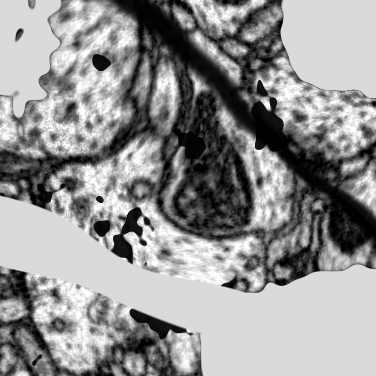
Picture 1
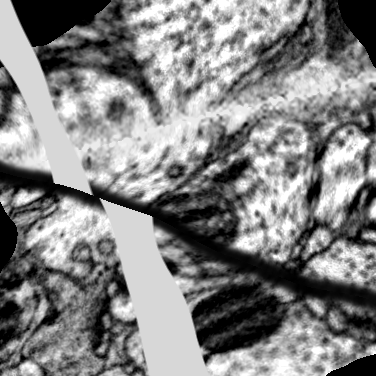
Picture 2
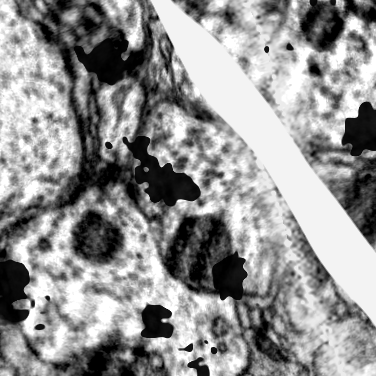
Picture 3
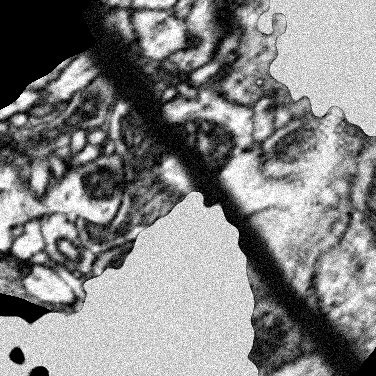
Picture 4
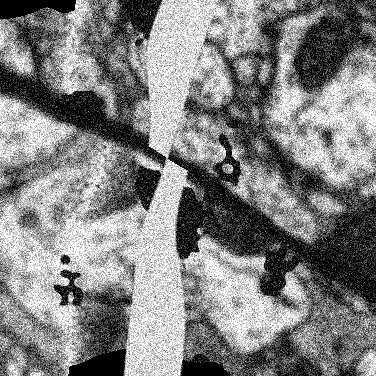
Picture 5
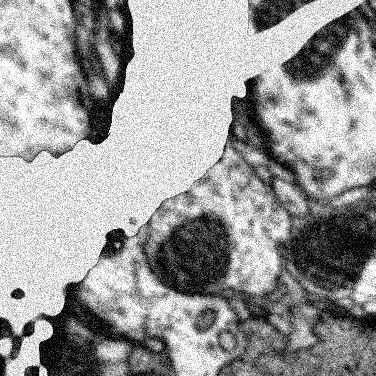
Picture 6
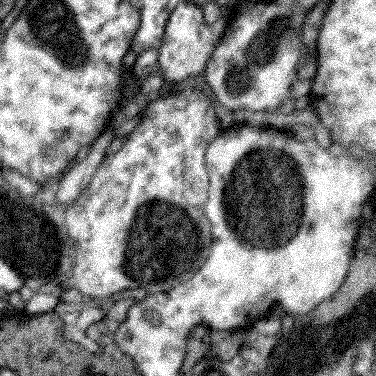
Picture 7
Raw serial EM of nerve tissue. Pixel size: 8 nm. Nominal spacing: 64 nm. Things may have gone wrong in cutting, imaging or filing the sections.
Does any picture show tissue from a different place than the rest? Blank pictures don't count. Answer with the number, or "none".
4

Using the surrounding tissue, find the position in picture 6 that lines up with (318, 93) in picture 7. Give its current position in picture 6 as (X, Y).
(77, 91)

